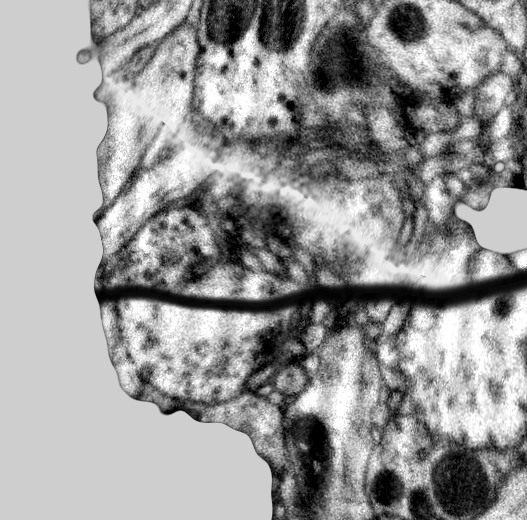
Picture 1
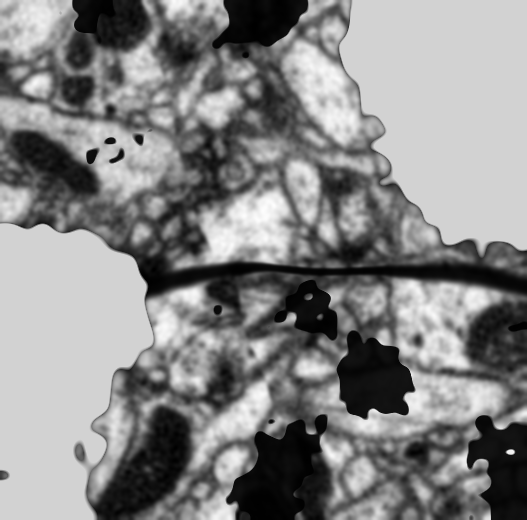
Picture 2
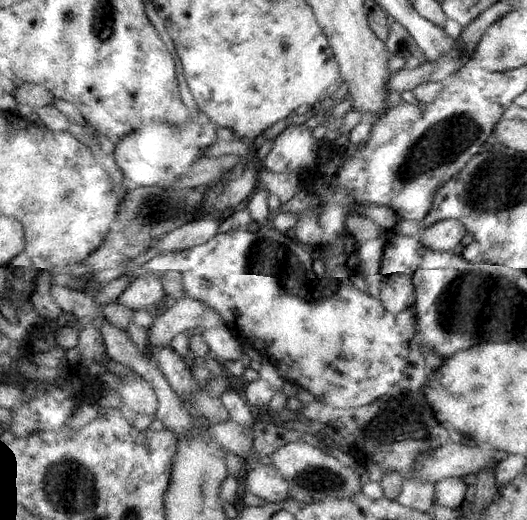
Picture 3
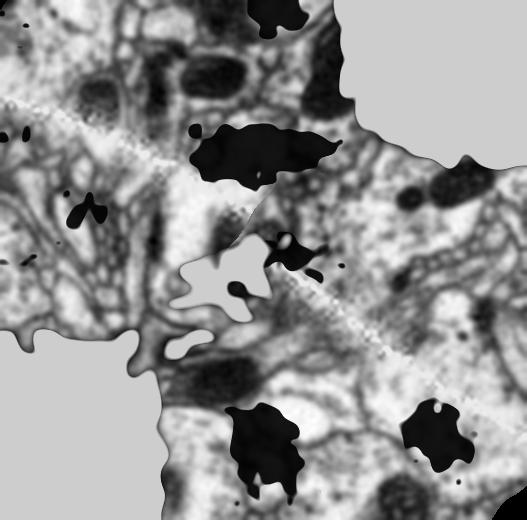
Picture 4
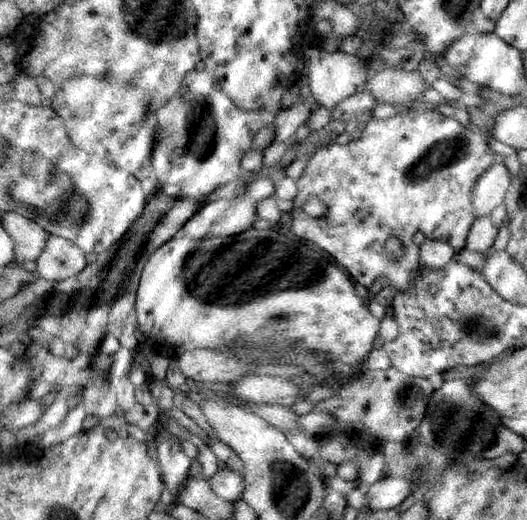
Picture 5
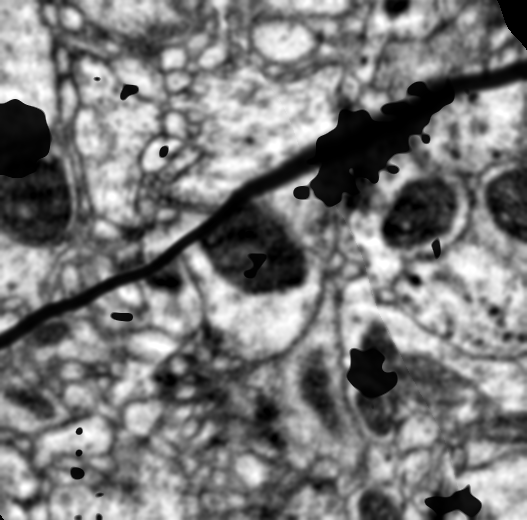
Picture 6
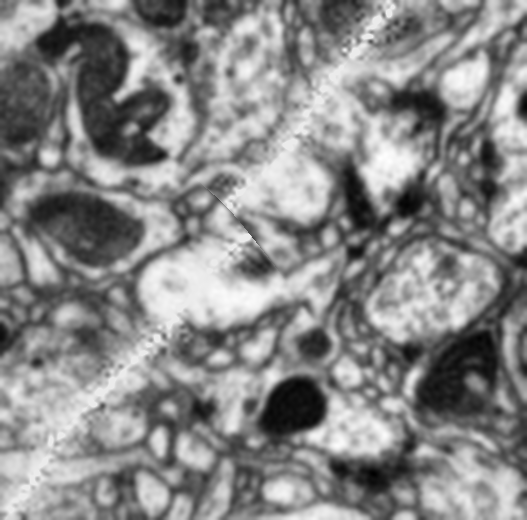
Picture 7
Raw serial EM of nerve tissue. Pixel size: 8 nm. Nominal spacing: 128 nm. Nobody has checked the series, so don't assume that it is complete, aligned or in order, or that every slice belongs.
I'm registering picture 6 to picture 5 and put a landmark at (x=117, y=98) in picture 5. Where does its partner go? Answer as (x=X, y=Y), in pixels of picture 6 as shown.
(x=487, y=296)

